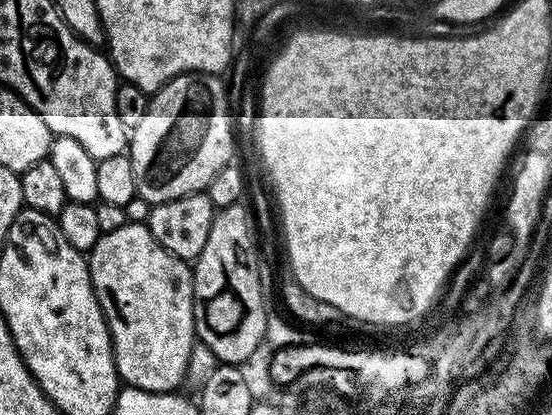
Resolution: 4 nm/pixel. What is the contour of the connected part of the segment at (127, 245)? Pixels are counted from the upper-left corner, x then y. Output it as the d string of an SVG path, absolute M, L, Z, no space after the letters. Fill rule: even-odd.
M126 222L113 232L99 235L97 244L93 244L89 252L87 271L111 333L111 347L115 350L115 367L120 379L128 386L154 394L178 391L183 377L188 377L191 353L197 345L192 267L161 248L146 224Z

